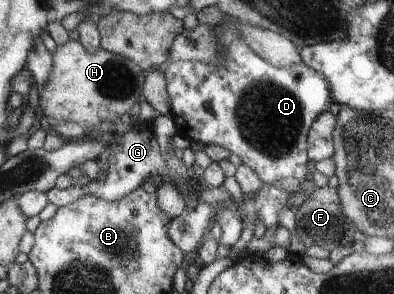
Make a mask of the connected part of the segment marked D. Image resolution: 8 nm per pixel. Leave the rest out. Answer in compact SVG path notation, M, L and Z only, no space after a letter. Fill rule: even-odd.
M225 20L215 26L215 38L223 46L223 64L213 66L209 62L170 62L163 67L166 89L171 108L171 118L176 134L188 138L192 144L207 146L217 144L237 154L242 164L252 168L263 184L275 184L289 194L303 192L306 188L309 158L307 158L307 132L315 118L331 106L330 82L313 68L307 68L303 61L289 68L275 68L261 58L253 48L247 46L235 22Z

